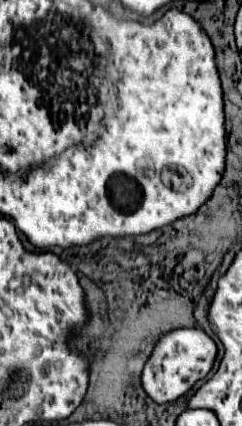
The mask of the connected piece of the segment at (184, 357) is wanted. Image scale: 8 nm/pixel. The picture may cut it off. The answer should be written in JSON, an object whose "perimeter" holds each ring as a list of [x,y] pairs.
{"perimeter":[[[179,328],[169,332],[169,336],[161,338],[161,344],[153,350],[149,364],[145,364],[145,372],[141,376],[145,392],[157,402],[167,404],[183,396],[193,388],[193,384],[209,374],[213,362],[217,358],[217,344],[211,336],[207,336],[199,328]]]}

